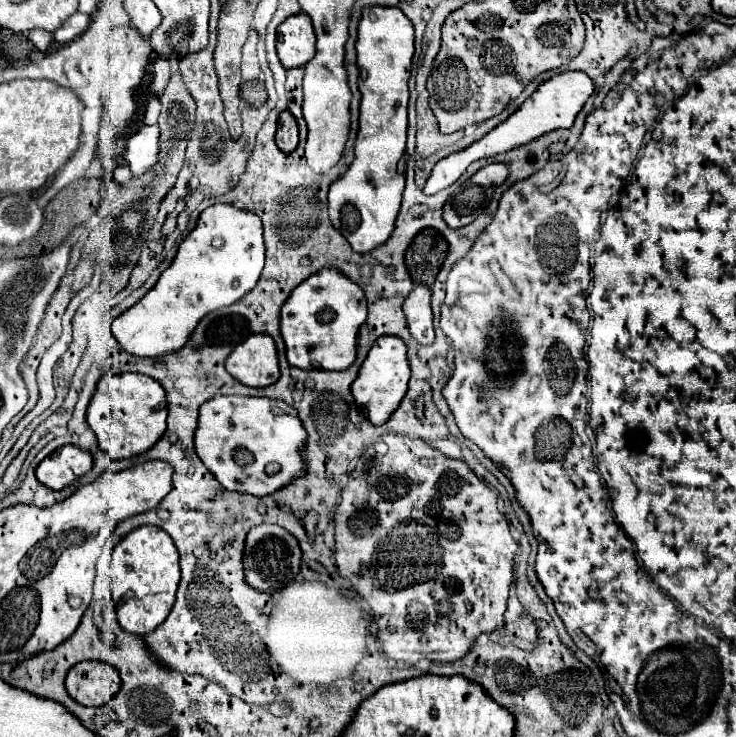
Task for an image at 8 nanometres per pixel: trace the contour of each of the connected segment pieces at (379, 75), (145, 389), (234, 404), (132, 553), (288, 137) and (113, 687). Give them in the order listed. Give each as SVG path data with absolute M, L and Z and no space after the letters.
M366 7L362 11L362 19L358 25L358 87L362 93L362 105L360 105L360 129L354 145L356 159L350 165L350 169L330 185L328 193L328 211L332 225L350 241L352 249L356 253L368 253L374 247L388 241L392 235L406 175L398 173L398 161L406 151L406 107L408 107L408 79L412 69L412 55L414 55L414 27L400 9L392 7Z
M122 373L104 375L90 399L86 419L96 433L100 447L112 459L128 459L152 449L166 429L166 391L148 375Z
M216 395L200 407L194 445L200 461L228 491L270 495L308 473L302 449L308 433L292 405L270 397Z
M142 525L116 543L116 549L112 553L110 587L116 601L128 595L128 599L118 607L118 621L124 631L144 637L146 633L162 625L162 621L170 615L174 607L178 583L178 549L164 529Z
M282 111L278 119L278 131L276 131L276 145L284 153L292 153L298 145L298 125L290 111Z
M84 661L74 665L66 677L66 689L82 705L104 705L120 689L120 675L114 665Z

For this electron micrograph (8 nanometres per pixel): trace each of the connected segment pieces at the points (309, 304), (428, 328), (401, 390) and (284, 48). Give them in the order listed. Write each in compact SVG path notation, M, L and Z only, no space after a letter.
M328 267L300 283L282 307L280 331L286 343L288 363L300 369L344 371L356 359L358 329L366 321L364 291L340 269Z
M414 285L414 289L404 301L404 315L408 321L408 329L420 345L430 345L434 341L430 299L432 291L426 285Z
M392 335L378 337L378 341L372 345L366 361L360 367L356 381L352 383L354 401L370 423L380 425L390 419L390 415L396 411L396 407L400 405L400 401L406 395L410 375L412 375L412 369L408 365L404 341L400 341L400 337L392 337Z
M306 13L292 15L278 27L276 51L284 69L304 67L314 57L316 35Z

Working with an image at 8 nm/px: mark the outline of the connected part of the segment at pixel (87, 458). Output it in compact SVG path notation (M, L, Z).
M64 445L48 455L38 467L36 477L48 489L60 491L92 469L92 455L76 445Z

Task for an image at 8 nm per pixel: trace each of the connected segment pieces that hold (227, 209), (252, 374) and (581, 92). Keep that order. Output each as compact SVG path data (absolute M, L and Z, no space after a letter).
M224 203L204 209L196 229L182 241L178 255L158 283L112 323L118 347L136 357L176 353L188 343L204 315L240 301L254 289L264 269L264 251L258 215Z
M256 333L236 345L226 359L228 373L242 385L268 387L280 379L278 353L272 337Z
M566 71L566 73L560 73L560 75L554 75L550 77L548 81L544 81L522 105L518 111L514 111L504 123L500 123L496 129L492 129L490 133L486 133L480 141L472 143L470 147L458 151L458 153L452 153L444 159L440 159L434 169L432 169L432 175L428 177L426 185L424 185L424 193L426 195L434 195L446 187L450 187L452 183L456 183L460 179L460 175L468 169L470 163L478 161L478 159L484 159L484 157L494 157L494 155L500 155L500 153L506 153L514 147L520 147L524 143L530 143L534 139L538 139L540 135L544 133L550 133L554 129L560 129L560 127L572 127L576 115L580 113L580 109L584 107L586 99L592 95L594 87L592 87L592 79L586 75L586 73L580 73L580 71Z

